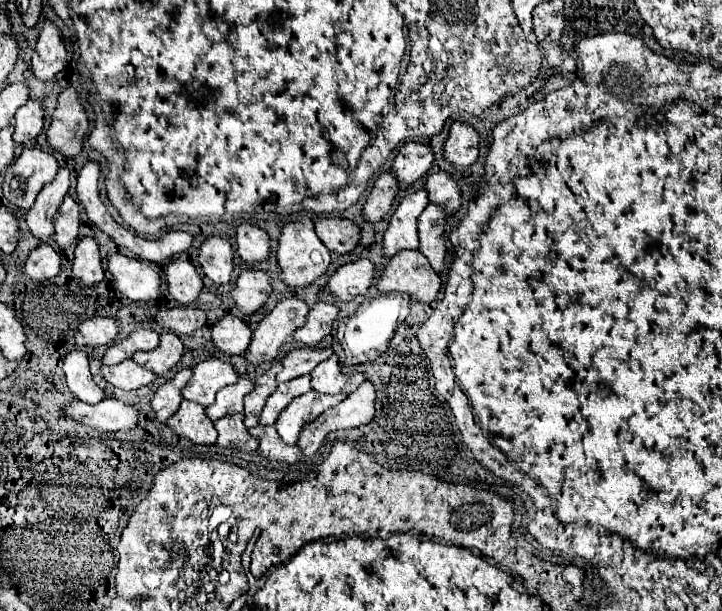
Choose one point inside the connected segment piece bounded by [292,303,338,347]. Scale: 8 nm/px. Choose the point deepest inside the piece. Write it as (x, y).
(319, 320)

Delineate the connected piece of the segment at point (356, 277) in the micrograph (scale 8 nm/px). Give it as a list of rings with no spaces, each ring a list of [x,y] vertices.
[[[358,259],[338,267],[328,281],[328,289],[338,301],[348,303],[356,297],[366,295],[368,287],[372,285],[372,279],[374,279],[374,263],[370,259]]]

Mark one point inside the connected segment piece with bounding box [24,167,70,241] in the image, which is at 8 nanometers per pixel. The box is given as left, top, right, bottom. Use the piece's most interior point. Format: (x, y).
(39, 219)

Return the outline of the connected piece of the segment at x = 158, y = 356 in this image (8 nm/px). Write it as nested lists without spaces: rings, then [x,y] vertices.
[[[164,331],[160,333],[160,345],[154,351],[138,351],[132,355],[132,361],[156,375],[166,375],[180,361],[182,351],[182,341],[174,333]]]

